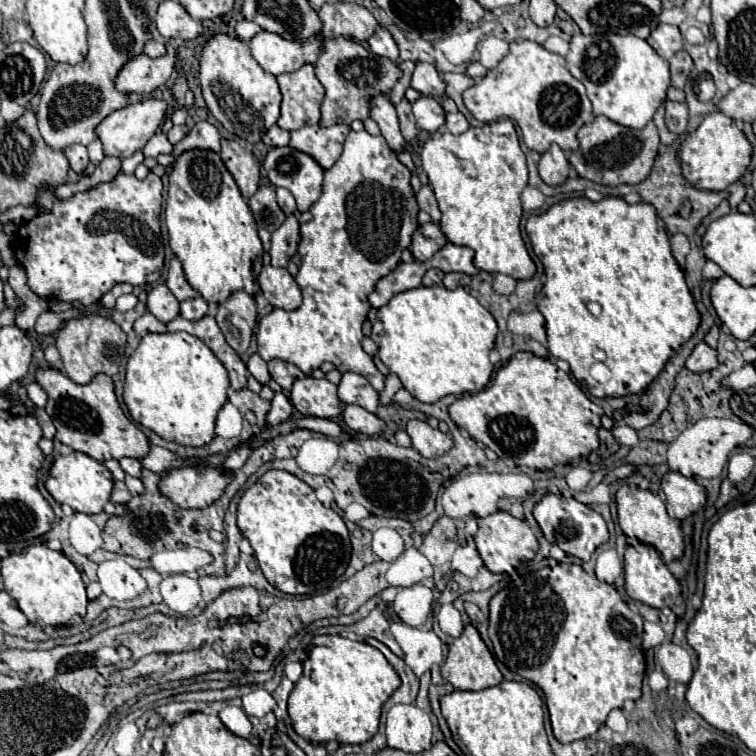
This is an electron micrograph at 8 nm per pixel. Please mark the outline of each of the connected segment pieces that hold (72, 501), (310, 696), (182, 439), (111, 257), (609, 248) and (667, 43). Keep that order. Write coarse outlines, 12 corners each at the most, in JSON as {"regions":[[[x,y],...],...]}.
{"regions":[[[82,452],[56,456],[46,490],[58,504],[102,512],[114,478]],[[316,636],[288,698],[306,740],[364,744],[400,678],[380,650]],[[188,332],[142,336],[122,396],[134,422],[200,448],[226,368]],[[162,180],[40,188],[16,260],[46,300],[164,268]],[[652,204],[530,216],[548,350],[642,392],[700,312]],[[658,24],[648,44],[666,60],[684,46],[678,26]]]}

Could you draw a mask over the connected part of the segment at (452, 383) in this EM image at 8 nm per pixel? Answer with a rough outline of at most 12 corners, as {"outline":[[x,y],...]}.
{"outline":[[464,288],[378,310],[380,358],[420,402],[482,390],[498,324]]}

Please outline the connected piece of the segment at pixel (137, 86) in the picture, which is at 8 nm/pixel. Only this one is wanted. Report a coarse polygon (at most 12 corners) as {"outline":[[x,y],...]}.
{"outline":[[174,46],[160,58],[136,56],[118,74],[118,88],[150,94],[174,72]]}

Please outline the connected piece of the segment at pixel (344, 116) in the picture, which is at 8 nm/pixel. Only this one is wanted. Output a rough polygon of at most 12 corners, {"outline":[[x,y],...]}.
{"outline":[[352,38],[326,40],[322,124],[370,118],[402,70]]}

